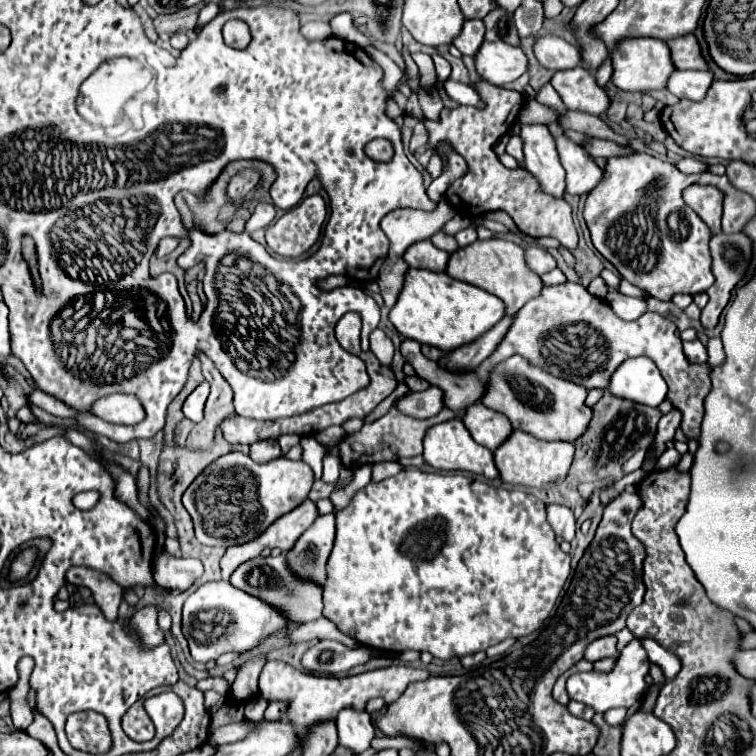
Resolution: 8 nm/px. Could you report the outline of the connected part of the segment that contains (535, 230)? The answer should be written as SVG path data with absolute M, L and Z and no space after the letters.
M480 80L474 86L482 101L484 109L460 105L456 109L442 110L440 121L426 121L426 129L430 131L430 145L434 147L438 141L446 139L452 147L468 161L468 173L454 181L446 191L446 197L454 211L464 217L478 217L488 211L506 211L516 227L530 237L556 237L564 247L578 245L578 233L572 221L570 205L564 199L550 199L544 191L540 191L538 181L522 167L508 169L500 163L496 153L492 151L494 143L510 131L512 123L516 123L518 113L524 105L524 97L518 91L496 87L488 81Z

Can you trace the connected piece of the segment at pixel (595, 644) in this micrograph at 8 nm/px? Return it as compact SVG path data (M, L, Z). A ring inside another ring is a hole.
M606 635L606 637L598 637L592 643L586 645L584 657L588 657L588 661L598 661L602 657L612 657L616 655L616 637Z

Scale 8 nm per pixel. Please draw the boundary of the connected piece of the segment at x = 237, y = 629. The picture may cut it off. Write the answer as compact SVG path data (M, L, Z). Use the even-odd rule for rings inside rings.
M210 581L200 585L184 603L182 631L190 645L194 661L216 661L224 653L246 653L266 641L280 629L286 629L290 619L274 605L236 589L228 581Z

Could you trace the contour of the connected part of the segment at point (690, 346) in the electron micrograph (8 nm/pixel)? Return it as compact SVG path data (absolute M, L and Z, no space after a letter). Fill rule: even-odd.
M698 339L696 341L684 341L684 353L686 353L688 361L692 361L692 363L704 363L708 359L706 347Z

